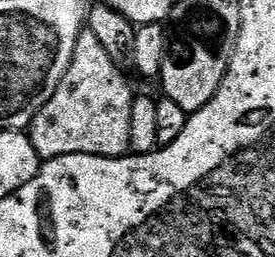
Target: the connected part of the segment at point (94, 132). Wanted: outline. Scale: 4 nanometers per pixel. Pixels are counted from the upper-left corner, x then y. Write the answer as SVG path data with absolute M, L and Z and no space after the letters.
M84 31L77 39L69 71L61 79L61 87L53 91L53 99L41 107L29 126L29 136L41 159L61 155L97 155L126 157L131 148L129 119L136 94L131 93L128 74L109 57L97 35Z

